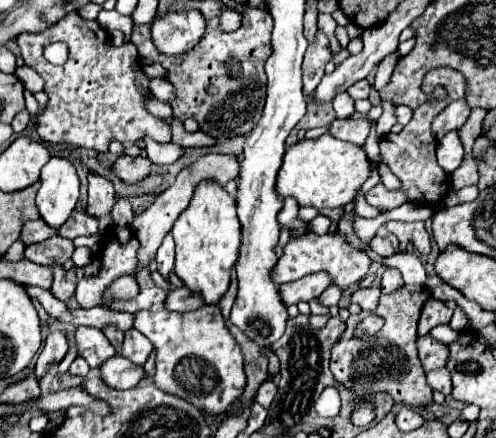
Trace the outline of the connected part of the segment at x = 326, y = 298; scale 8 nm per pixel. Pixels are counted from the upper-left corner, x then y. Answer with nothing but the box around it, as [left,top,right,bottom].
[319,285,343,307]

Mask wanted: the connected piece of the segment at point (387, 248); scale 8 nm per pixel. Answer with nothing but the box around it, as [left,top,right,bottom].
[370,236,393,257]

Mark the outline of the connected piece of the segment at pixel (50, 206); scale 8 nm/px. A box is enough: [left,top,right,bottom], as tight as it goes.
[37,157,79,229]

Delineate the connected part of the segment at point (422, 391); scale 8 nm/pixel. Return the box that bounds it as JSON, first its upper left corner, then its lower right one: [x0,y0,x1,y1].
[331,285,433,407]

